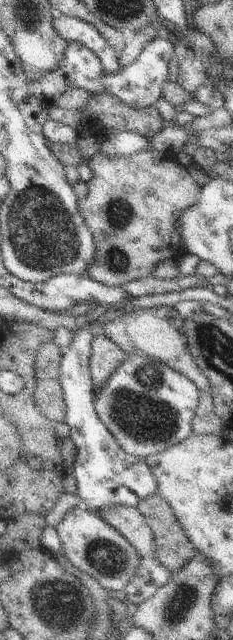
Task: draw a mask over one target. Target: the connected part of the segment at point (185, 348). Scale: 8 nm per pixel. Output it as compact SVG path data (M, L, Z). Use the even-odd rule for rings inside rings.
M155 307L126 313L119 319L107 322L103 333L114 340L128 355L148 356L164 362L168 367L185 373L202 390L213 394L210 378L202 371L190 347L190 338L186 335L186 316L178 308Z

